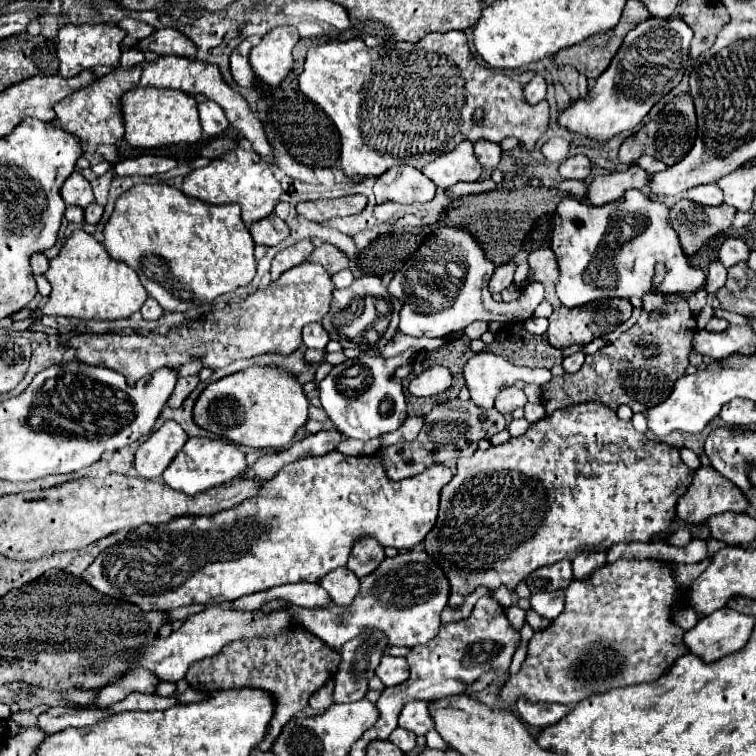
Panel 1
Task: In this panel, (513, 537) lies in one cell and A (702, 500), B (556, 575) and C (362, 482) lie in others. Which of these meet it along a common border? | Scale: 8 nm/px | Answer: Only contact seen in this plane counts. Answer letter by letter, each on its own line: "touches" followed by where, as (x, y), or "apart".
A: touches (683, 494)
B: touches (547, 565)
C: touches (438, 510)

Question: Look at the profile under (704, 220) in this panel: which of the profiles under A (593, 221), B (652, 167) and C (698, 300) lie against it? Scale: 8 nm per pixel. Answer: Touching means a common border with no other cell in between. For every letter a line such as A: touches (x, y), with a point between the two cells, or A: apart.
A: touches (676, 235)
B: apart
C: apart

